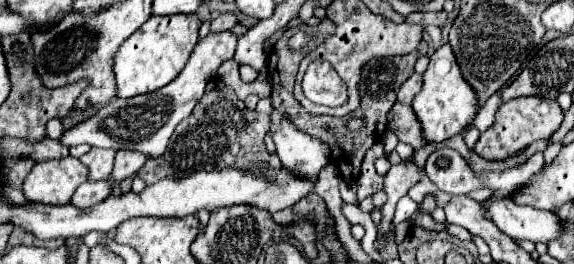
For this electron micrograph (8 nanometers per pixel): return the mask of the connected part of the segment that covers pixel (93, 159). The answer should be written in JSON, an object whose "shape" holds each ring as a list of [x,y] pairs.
{"shape":[[[91,148],[79,160],[89,168],[89,180],[107,180],[113,168],[113,148]]]}

